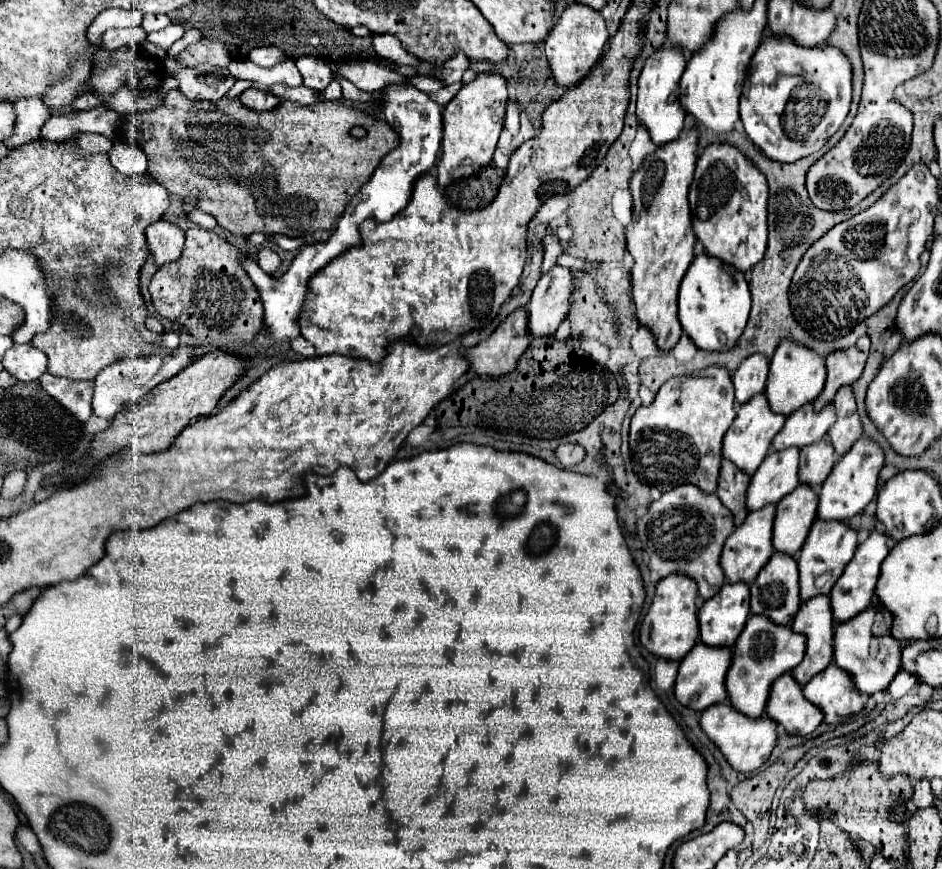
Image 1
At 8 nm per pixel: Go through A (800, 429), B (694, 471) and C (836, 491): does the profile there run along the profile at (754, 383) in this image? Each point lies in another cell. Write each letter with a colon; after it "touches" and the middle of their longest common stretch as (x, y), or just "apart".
A: apart
B: touches (734, 389)
C: apart

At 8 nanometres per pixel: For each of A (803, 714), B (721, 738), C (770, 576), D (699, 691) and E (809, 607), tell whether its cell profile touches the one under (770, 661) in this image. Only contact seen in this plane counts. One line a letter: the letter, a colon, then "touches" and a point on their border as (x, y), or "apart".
A: touches (770, 689)
B: touches (743, 713)
C: touches (770, 620)
D: touches (725, 676)
E: touches (804, 647)

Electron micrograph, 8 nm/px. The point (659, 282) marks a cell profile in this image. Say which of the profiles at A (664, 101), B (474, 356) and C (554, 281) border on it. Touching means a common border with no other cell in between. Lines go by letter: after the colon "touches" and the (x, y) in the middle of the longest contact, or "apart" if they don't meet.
A: touches (670, 141)
B: apart
C: apart

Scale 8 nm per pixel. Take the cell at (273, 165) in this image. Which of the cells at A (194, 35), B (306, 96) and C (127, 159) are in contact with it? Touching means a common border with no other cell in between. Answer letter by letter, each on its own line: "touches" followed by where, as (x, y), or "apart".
A: touches (194, 100)
B: touches (301, 104)
C: touches (145, 155)

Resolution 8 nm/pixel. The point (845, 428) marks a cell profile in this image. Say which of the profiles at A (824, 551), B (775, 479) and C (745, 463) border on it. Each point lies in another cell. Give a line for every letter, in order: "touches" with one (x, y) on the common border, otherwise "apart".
A: apart
B: apart
C: apart

